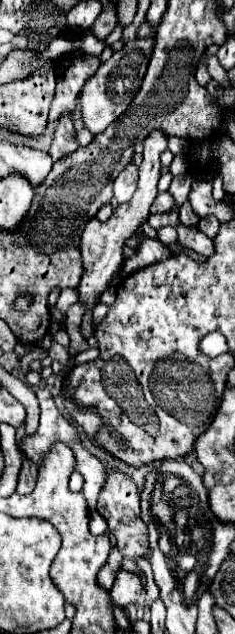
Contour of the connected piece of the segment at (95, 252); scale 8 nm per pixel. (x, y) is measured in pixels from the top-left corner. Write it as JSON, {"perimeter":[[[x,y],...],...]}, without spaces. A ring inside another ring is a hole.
{"perimeter":[[[153,131],[145,141],[143,141],[143,163],[139,167],[139,185],[137,185],[137,191],[135,195],[131,197],[129,203],[123,203],[119,205],[113,215],[109,217],[109,221],[101,223],[97,217],[93,217],[87,227],[85,227],[85,233],[81,235],[81,253],[83,253],[83,267],[85,267],[85,273],[83,273],[83,279],[79,283],[79,299],[85,303],[85,307],[93,305],[95,299],[109,287],[109,281],[113,279],[113,275],[119,271],[121,263],[123,263],[123,247],[125,247],[125,241],[131,239],[139,227],[147,221],[149,217],[149,207],[153,203],[153,199],[157,197],[157,181],[161,177],[159,169],[161,169],[161,161],[159,161],[159,155],[161,151],[167,149],[167,137],[165,133],[161,131]]]}

